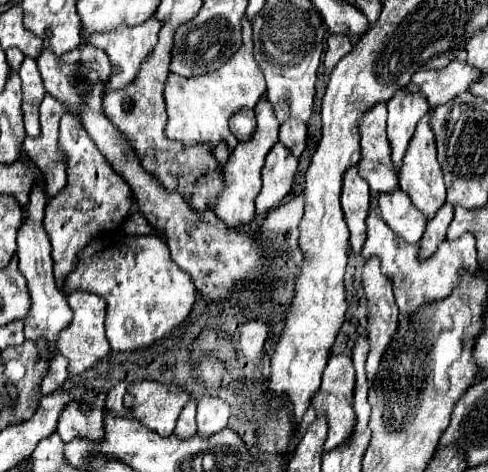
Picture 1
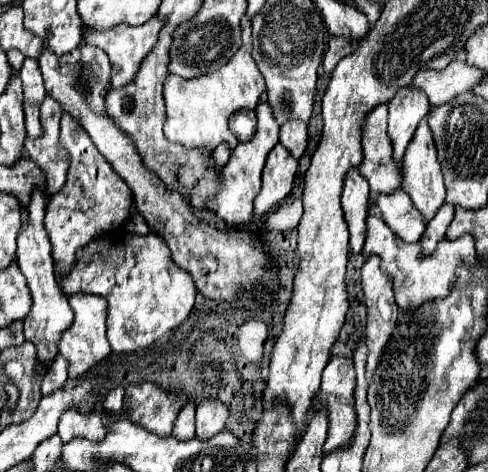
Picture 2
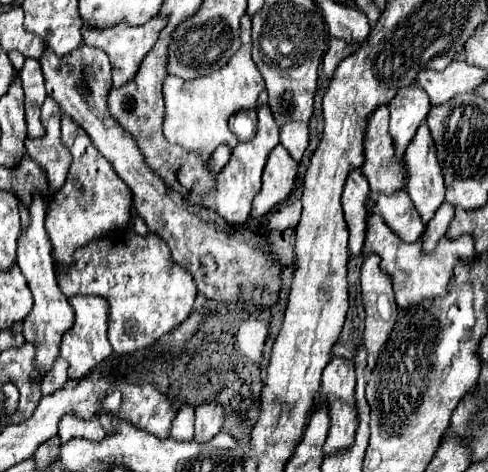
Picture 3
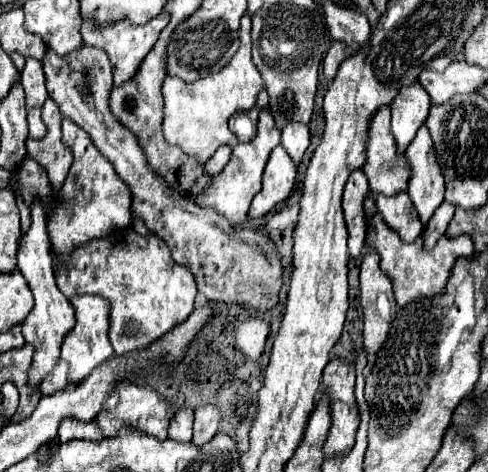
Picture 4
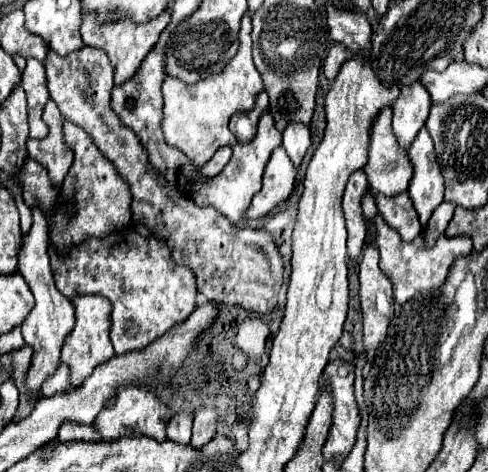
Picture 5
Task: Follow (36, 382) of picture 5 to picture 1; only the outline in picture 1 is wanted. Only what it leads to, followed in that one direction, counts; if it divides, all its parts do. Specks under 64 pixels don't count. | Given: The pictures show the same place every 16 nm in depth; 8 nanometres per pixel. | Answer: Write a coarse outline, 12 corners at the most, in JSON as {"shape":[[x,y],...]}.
{"shape":[[34,184],[18,230],[30,312],[24,334],[50,356],[72,320],[52,276],[42,184]]}

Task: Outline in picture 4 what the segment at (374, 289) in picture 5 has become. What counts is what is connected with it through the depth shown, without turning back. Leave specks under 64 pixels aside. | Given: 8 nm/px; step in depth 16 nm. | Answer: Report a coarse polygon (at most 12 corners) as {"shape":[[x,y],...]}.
{"shape":[[364,252],[360,296],[368,366],[396,318],[390,278]]}

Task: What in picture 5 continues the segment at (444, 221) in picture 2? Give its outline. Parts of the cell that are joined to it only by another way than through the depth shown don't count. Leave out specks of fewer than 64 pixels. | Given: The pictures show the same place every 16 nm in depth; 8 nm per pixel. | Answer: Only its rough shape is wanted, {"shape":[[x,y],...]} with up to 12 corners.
{"shape":[[442,202],[434,210],[424,230],[428,248],[448,228],[454,204]]}

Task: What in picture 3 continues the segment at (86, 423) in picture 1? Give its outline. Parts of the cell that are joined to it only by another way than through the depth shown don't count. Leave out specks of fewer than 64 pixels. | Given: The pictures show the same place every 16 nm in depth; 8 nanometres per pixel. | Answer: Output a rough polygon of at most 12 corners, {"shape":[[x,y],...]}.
{"shape":[[74,412],[62,416],[58,436],[101,441],[105,432],[100,412],[80,418]]}

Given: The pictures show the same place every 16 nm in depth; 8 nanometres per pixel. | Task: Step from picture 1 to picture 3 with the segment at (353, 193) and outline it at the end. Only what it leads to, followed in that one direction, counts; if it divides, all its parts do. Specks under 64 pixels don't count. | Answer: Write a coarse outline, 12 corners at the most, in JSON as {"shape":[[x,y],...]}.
{"shape":[[352,170],[344,184],[342,210],[348,248],[362,254],[366,238],[368,182]]}

